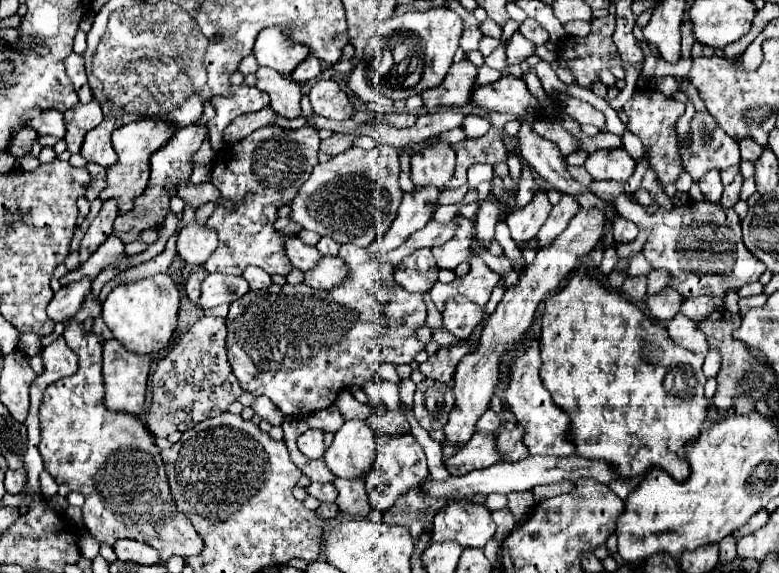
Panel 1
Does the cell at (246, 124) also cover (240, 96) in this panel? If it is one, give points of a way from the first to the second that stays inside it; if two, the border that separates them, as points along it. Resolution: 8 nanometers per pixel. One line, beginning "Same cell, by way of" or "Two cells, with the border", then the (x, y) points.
Two cells, with the border (227, 143), (224, 142), (224, 132), (236, 118), (239, 118), (241, 115), (244, 114), (256, 113), (257, 111), (263, 109), (263, 107), (269, 105)

